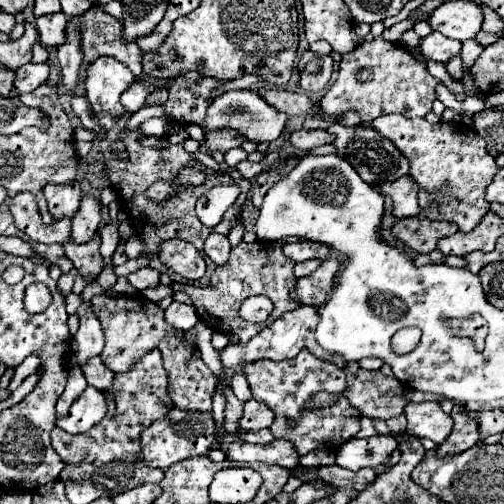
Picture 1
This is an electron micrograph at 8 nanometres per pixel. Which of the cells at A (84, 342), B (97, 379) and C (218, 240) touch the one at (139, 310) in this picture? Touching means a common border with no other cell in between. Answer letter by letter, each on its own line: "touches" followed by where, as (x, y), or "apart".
A: touches (100, 325)
B: touches (106, 366)
C: apart

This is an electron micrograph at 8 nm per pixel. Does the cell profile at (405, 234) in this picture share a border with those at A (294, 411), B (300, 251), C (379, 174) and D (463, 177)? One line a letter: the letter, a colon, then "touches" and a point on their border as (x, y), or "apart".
A: apart
B: apart
C: apart
D: touches (440, 220)

